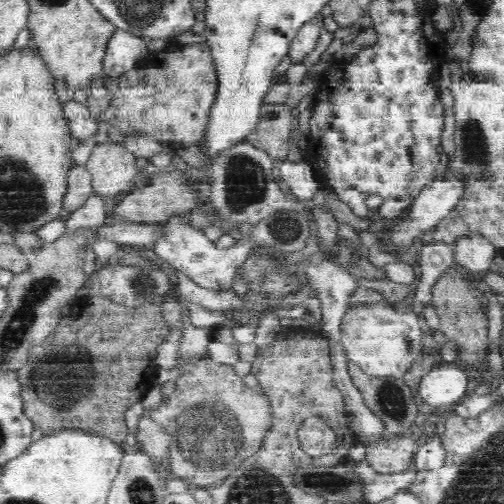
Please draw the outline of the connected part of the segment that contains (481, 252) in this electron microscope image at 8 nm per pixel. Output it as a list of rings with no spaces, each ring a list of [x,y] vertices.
[[[472,236],[459,238],[455,248],[455,261],[470,272],[486,271],[495,257],[495,250],[484,237]]]

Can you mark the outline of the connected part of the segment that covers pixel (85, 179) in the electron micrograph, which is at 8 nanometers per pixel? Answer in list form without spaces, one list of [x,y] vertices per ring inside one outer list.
[[[74,164],[67,174],[67,188],[62,198],[62,210],[72,213],[78,210],[92,195],[88,171],[84,165]]]

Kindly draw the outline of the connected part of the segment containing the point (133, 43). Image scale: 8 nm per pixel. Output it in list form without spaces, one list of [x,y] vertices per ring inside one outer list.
[[[117,29],[107,43],[103,75],[117,78],[136,66],[139,59],[145,55],[148,55],[147,45],[142,37]]]

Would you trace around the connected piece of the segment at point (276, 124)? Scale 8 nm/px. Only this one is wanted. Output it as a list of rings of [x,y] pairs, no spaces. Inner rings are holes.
[[[263,103],[254,130],[246,134],[242,140],[265,150],[273,158],[286,160],[291,146],[291,129],[294,125],[295,111],[286,103]]]

